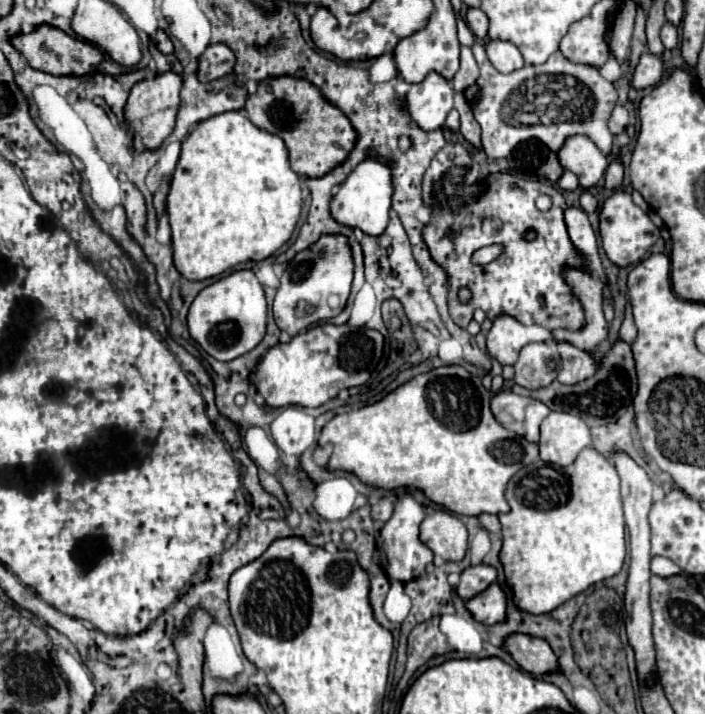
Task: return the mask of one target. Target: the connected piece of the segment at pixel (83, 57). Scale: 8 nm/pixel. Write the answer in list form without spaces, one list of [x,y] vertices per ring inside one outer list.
[[[38,25],[32,33],[20,33],[12,37],[12,45],[26,57],[30,67],[52,73],[52,75],[88,75],[94,73],[94,67],[100,71],[102,53],[90,45],[88,41],[82,41],[78,37],[70,37],[68,33],[52,27],[52,25]]]

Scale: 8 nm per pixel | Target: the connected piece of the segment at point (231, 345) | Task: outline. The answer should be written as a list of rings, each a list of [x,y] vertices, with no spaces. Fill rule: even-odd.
[[[234,271],[204,287],[188,311],[190,337],[214,359],[232,361],[254,349],[266,331],[266,297],[252,271]]]

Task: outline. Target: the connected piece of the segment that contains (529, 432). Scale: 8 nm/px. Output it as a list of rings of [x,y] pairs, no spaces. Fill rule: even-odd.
[[[510,391],[496,393],[490,401],[490,407],[492,415],[496,417],[496,421],[500,421],[500,425],[532,443],[538,443],[538,427],[542,419],[550,413],[544,403],[532,397],[514,395]]]

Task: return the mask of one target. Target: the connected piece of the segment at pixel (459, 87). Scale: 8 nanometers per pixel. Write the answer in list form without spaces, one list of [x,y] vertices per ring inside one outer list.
[[[462,47],[460,49],[460,69],[452,79],[452,85],[456,91],[466,91],[470,85],[476,83],[476,79],[480,77],[480,69],[476,65],[476,59],[472,55],[470,47]]]

